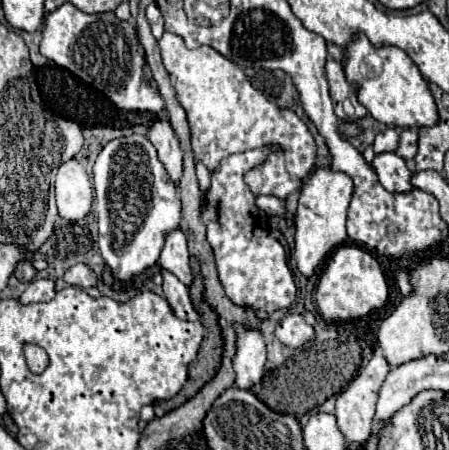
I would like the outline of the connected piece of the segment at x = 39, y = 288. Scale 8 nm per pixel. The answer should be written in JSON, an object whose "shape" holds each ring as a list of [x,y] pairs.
{"shape":[[[37,279],[31,281],[29,287],[19,295],[19,303],[39,303],[39,301],[51,301],[55,297],[55,283],[51,279]]]}

